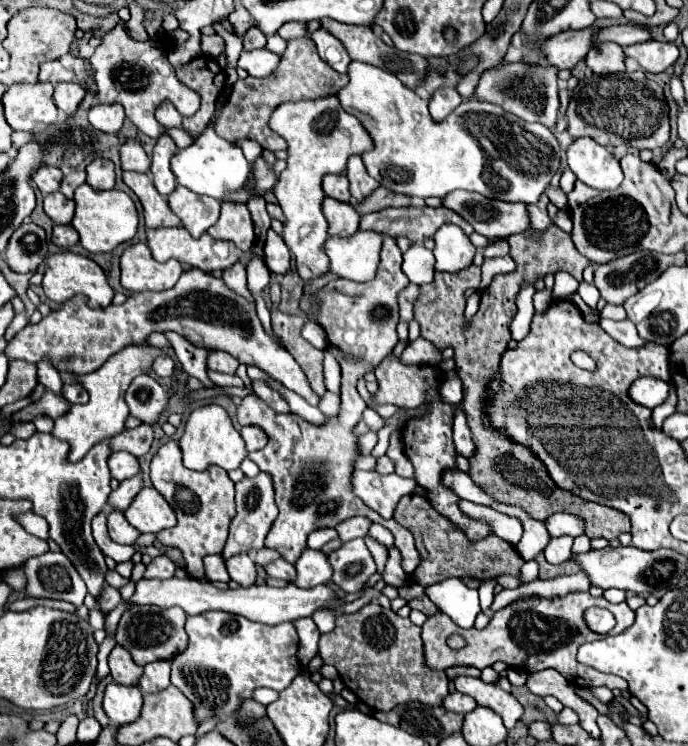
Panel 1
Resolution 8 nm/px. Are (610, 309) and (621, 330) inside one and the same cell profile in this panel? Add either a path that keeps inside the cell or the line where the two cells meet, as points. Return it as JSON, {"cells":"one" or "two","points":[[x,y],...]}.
{"cells":"two","points":[[599,319],[611,319],[614,321],[625,321],[627,319]]}

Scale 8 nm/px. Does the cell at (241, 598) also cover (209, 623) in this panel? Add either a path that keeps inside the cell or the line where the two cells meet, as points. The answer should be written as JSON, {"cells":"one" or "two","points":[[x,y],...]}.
{"cells":"two","points":[[188,615],[208,613],[208,611],[223,611],[244,616],[247,620],[263,624],[275,625],[292,621]]}

